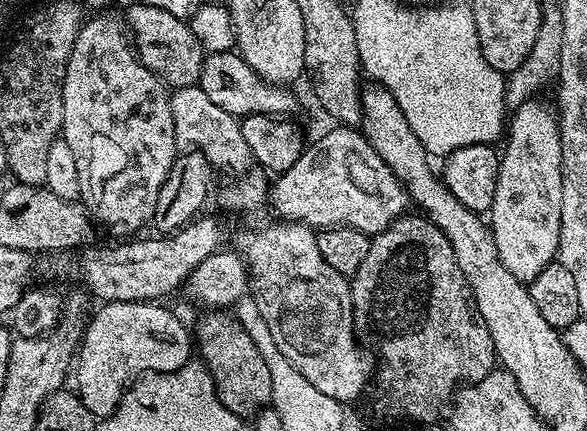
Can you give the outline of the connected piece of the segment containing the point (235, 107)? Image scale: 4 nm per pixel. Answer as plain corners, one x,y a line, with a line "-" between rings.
233,50
205,55
199,85
203,92
207,92
207,97
228,114
238,116
246,114
293,116
297,110
297,98
289,91
292,89
265,82
241,59
241,55

